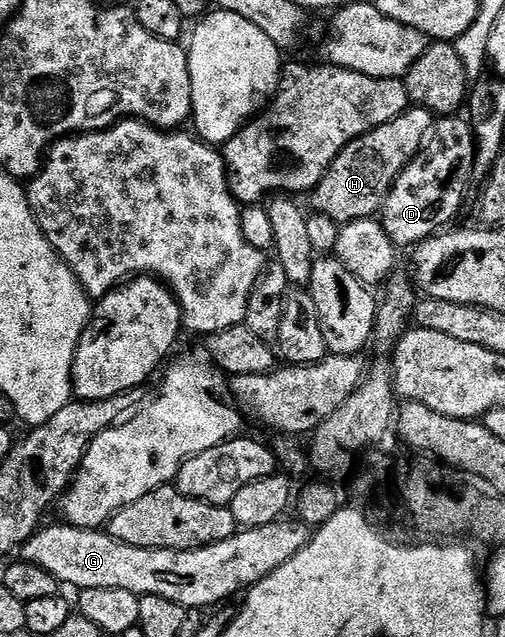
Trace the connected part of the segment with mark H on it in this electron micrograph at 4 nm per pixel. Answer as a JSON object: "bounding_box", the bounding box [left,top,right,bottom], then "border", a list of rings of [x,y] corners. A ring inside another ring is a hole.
{"bounding_box":[310,106,434,226],"border":[[[410,106],[398,118],[351,140],[334,158],[330,170],[310,193],[313,213],[323,213],[343,226],[356,219],[375,217],[402,170],[419,154],[434,128],[434,116],[426,108]]]}

